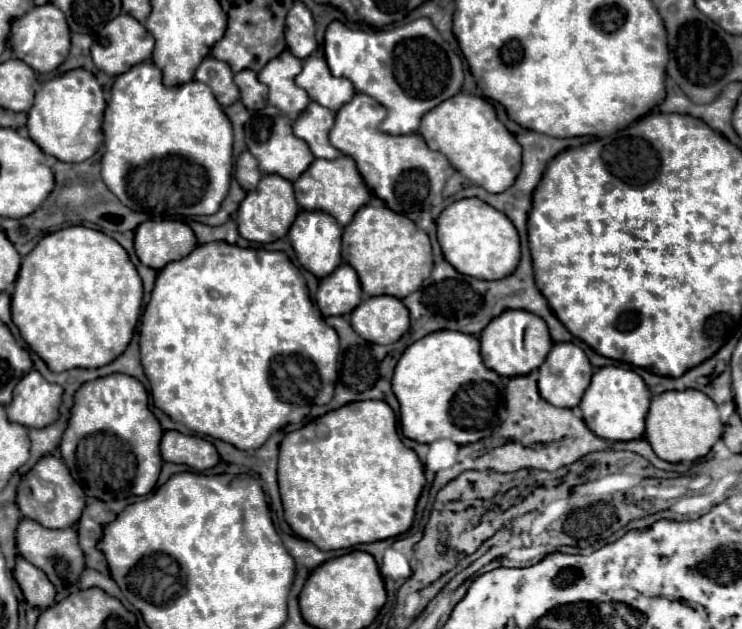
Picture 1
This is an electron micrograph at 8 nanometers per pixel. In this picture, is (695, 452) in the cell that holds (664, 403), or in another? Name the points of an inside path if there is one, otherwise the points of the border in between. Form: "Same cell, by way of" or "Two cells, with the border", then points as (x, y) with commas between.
Same cell, by way of (680, 427)

